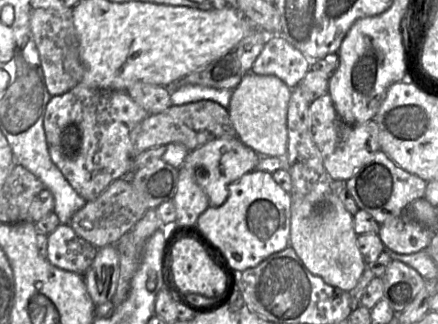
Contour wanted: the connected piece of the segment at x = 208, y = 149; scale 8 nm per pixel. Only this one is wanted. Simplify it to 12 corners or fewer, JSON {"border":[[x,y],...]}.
{"border":[[238,137],[189,151],[183,165],[219,207],[260,155]]}

